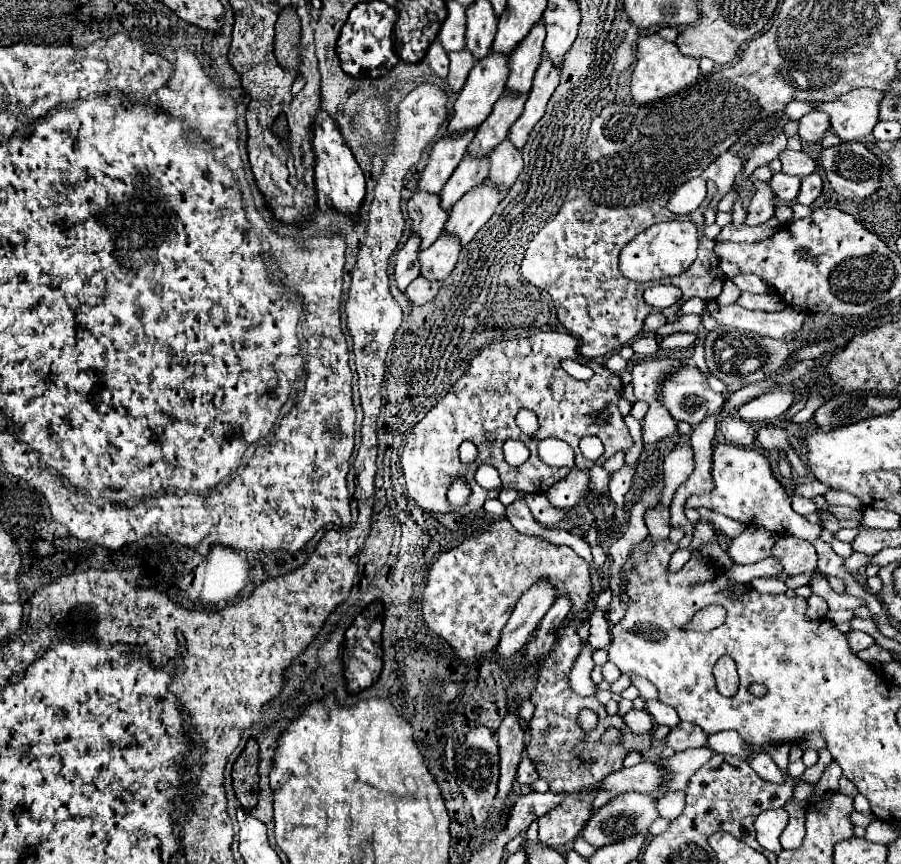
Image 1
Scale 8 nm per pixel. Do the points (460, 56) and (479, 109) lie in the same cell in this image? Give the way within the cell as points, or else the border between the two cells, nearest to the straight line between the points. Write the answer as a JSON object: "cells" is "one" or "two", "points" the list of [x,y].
{"cells":"two","points":[[458,92],[461,91],[461,89],[465,86],[467,77],[469,76],[471,69],[475,66],[476,60]]}

